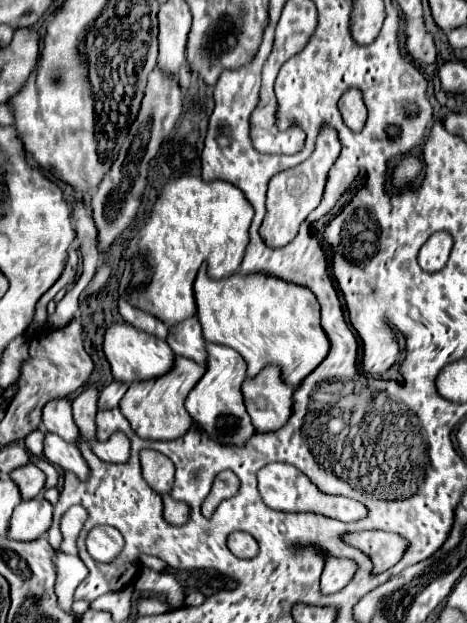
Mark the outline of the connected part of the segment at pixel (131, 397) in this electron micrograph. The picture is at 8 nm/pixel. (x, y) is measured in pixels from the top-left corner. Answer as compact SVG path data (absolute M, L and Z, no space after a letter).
M175 357L175 363L169 373L149 379L149 381L135 381L129 385L129 391L121 399L119 407L121 413L131 423L133 431L143 439L177 439L187 433L193 419L185 411L185 399L189 391L195 387L195 383L203 377L205 365L197 365L195 361L189 361L187 357Z

